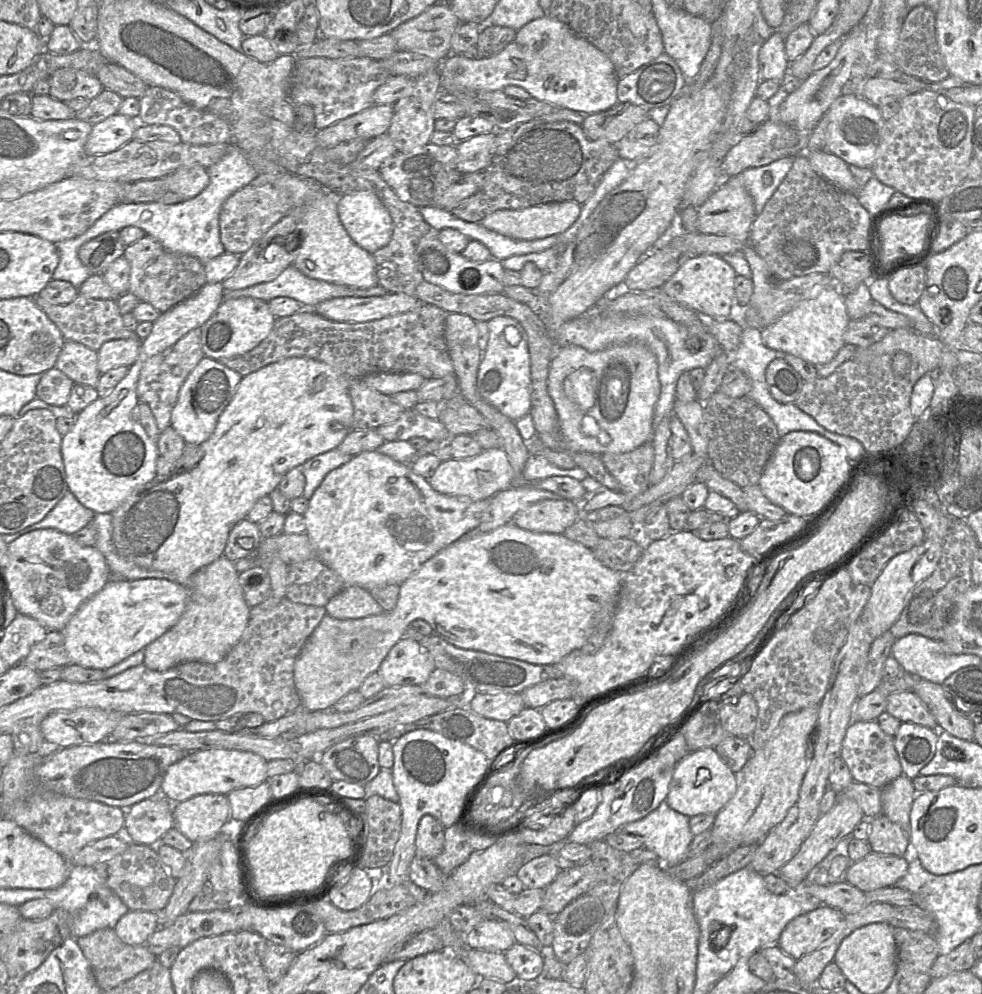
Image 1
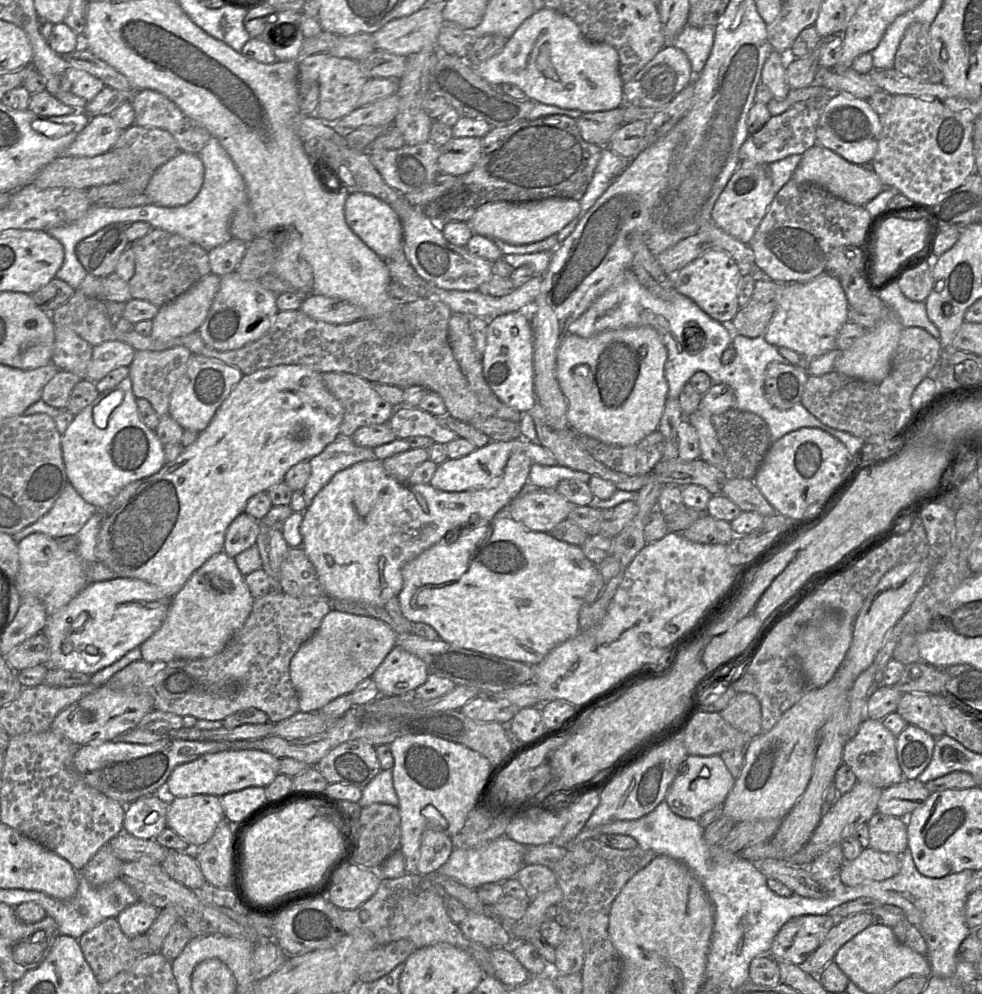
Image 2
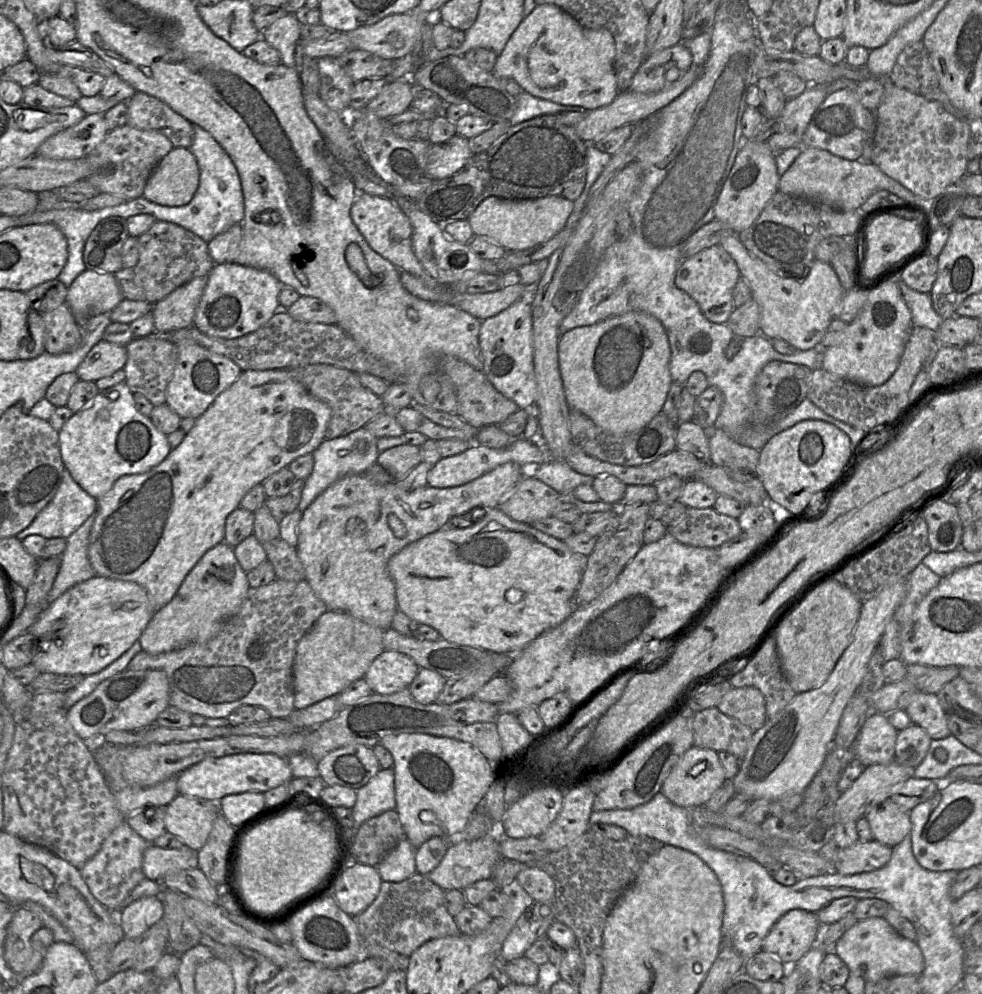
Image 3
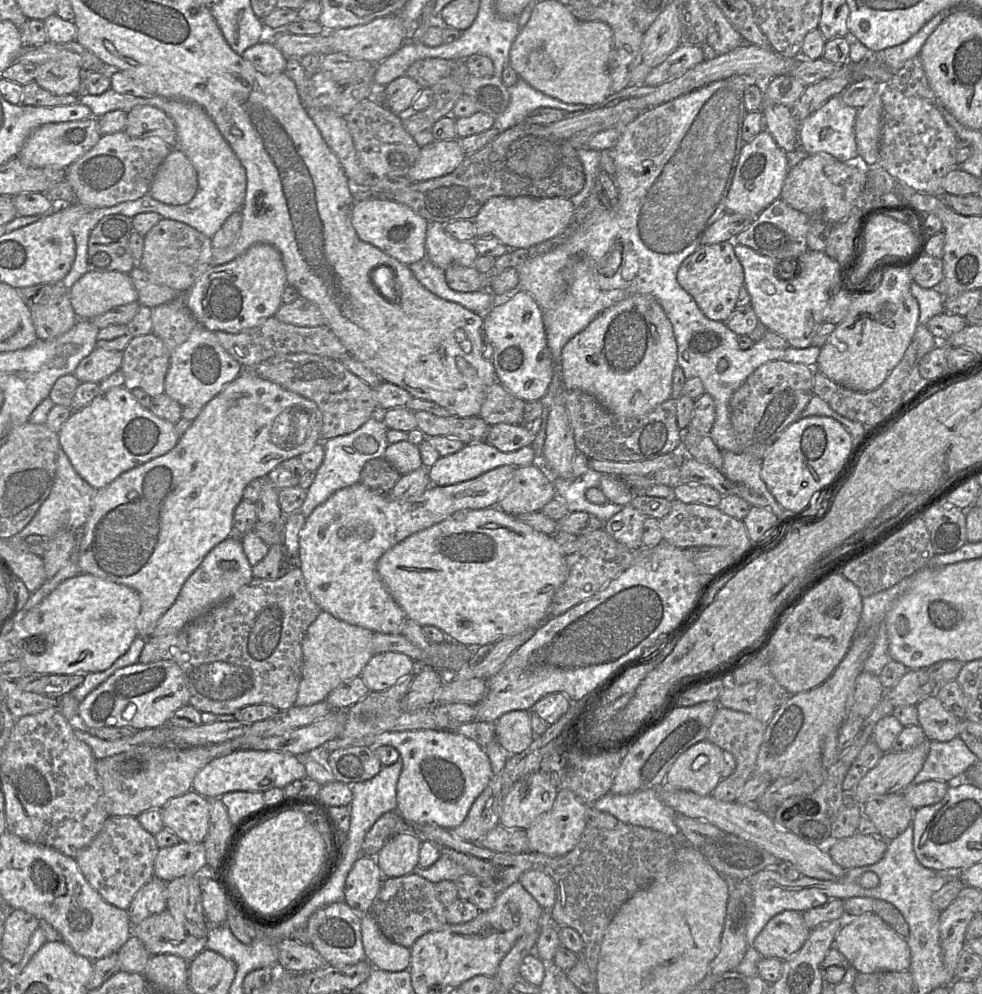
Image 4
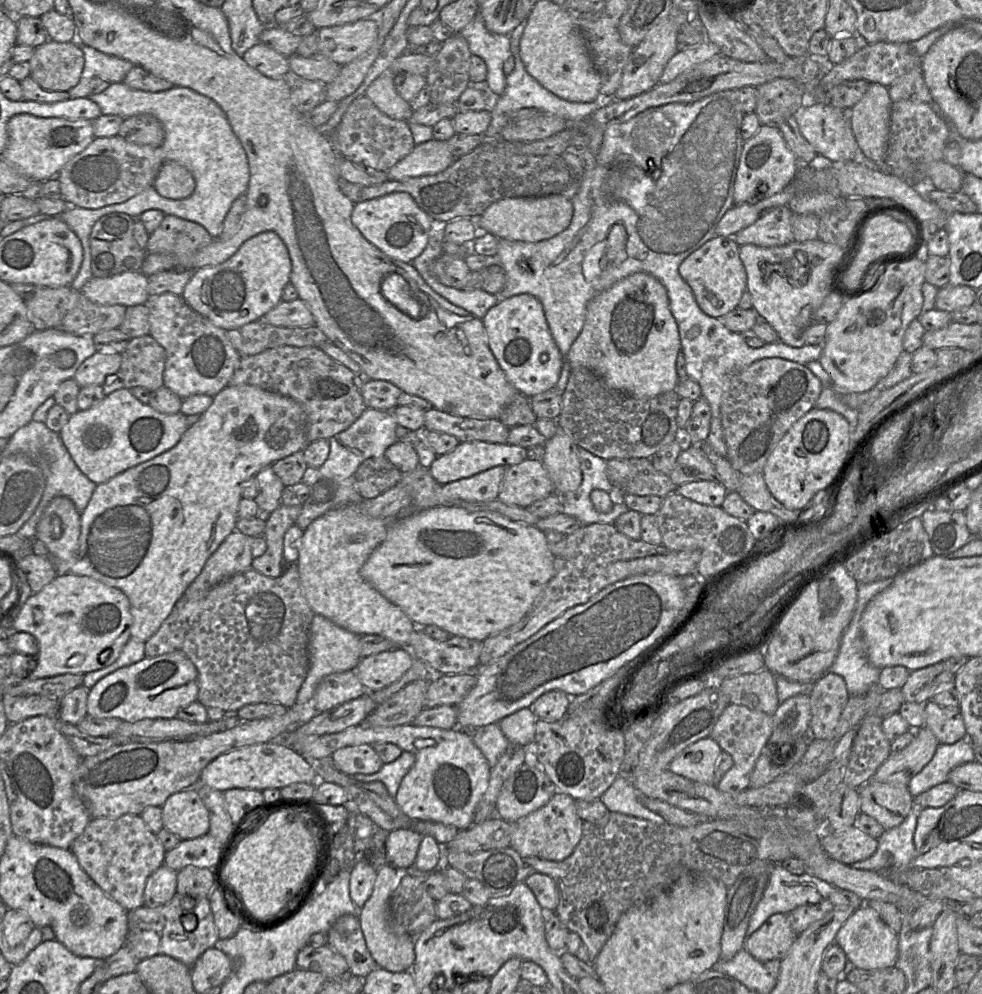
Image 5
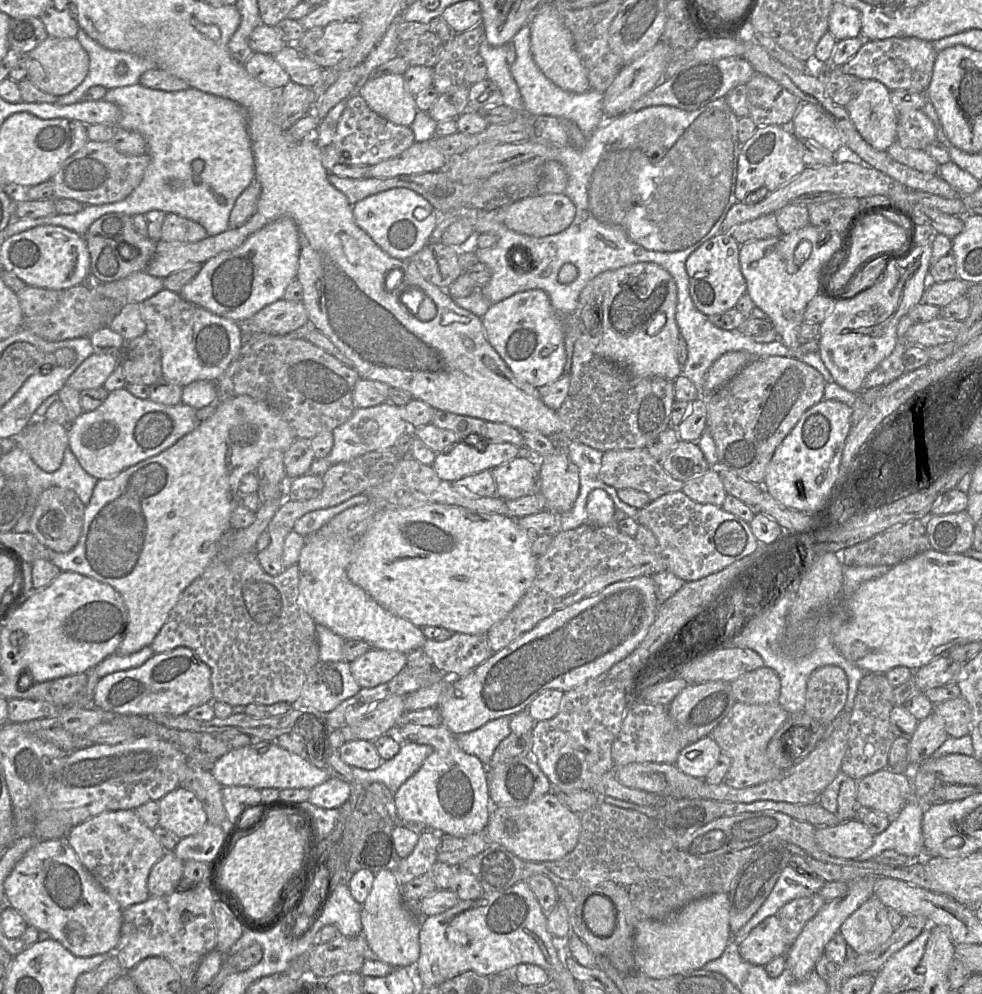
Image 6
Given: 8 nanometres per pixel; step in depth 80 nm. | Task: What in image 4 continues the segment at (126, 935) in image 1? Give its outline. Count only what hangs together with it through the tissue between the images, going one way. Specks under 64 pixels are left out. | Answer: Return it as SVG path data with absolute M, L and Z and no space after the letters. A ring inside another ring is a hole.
M153 877L137 892L127 910L131 925L166 910L166 885Z

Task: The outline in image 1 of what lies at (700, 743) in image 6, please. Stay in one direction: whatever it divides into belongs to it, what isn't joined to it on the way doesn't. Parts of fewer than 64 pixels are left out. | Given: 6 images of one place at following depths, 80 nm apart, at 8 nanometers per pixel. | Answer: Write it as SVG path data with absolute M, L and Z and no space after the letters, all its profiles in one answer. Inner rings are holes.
M704 748L688 753L676 764L666 802L687 817L717 814L734 796L737 785L738 775L725 764L715 748Z

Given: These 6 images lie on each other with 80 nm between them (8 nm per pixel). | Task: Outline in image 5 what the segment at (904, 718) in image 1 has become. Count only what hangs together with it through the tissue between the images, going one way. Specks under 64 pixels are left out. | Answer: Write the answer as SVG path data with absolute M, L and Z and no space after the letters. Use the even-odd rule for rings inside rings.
M929 700L925 704L925 723L941 744L965 737L966 728L960 707L945 707Z

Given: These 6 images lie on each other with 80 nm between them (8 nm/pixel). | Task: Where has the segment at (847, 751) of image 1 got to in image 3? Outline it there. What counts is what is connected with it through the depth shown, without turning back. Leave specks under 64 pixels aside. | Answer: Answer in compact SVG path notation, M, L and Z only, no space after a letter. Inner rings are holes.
M871 712L852 746L854 758L865 767L895 761L898 731L885 714Z

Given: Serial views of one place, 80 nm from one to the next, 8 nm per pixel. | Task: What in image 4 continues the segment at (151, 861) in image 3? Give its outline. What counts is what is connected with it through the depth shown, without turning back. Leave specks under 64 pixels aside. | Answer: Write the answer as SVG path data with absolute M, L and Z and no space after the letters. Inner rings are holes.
M181 842L159 849L154 861L153 877L164 882L182 876L198 876L207 871L203 843Z

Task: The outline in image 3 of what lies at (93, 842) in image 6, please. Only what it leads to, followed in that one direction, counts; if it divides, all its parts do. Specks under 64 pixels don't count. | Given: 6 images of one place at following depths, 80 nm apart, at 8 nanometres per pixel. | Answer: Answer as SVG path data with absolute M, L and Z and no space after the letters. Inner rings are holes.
M124 821L104 840L99 851L79 869L91 894L109 910L120 911L132 890L145 879L142 863L143 853L148 846L149 843Z

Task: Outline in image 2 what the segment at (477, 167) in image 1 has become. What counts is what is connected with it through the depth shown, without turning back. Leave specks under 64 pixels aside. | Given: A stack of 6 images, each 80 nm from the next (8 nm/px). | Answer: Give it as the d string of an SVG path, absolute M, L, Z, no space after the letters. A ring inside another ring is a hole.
M453 137L446 144L439 146L439 172L462 176L472 169L481 156L481 138Z

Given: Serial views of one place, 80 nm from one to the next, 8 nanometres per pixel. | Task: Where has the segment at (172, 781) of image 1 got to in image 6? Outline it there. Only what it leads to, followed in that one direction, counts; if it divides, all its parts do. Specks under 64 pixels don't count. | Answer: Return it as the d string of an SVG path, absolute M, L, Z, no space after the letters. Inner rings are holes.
M253 741L249 745L229 751L215 762L211 773L222 787L249 786L259 790L312 789L330 778L325 769L315 766L309 759L304 759L272 741Z

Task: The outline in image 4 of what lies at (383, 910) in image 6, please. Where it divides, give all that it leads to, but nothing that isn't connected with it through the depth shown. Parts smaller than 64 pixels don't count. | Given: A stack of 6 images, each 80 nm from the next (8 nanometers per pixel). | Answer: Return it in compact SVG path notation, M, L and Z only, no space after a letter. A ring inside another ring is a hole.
M369 912L360 915L366 960L373 968L389 972L407 970L411 962L410 948L396 944L385 937Z

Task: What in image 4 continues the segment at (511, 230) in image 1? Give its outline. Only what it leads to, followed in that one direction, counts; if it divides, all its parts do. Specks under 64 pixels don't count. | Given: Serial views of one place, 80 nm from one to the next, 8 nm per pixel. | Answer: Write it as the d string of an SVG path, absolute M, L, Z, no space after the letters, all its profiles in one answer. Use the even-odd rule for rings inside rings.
M491 197L473 219L476 236L493 236L509 249L527 248L560 234L571 223L575 206L563 197Z

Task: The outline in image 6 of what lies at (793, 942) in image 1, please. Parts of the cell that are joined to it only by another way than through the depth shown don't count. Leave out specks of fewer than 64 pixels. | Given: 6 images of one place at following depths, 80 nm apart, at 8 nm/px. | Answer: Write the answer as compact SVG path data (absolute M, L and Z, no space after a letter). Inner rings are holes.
M776 915L766 918L739 944L741 957L754 965L765 966L790 948L785 930Z

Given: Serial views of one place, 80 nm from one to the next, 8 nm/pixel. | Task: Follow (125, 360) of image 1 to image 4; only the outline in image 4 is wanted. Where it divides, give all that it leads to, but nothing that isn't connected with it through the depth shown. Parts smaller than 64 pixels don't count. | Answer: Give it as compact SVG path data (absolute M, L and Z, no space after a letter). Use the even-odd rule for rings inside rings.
M96 347L84 358L73 375L80 383L96 383L112 375L121 368L123 352Z

